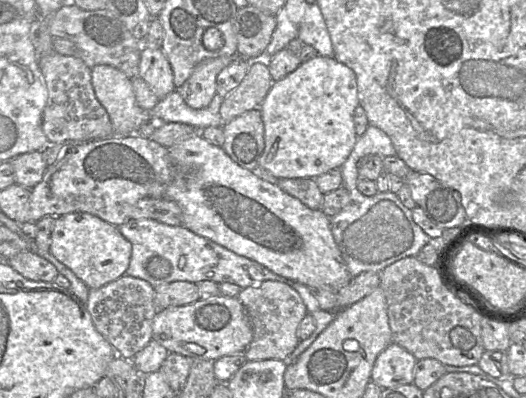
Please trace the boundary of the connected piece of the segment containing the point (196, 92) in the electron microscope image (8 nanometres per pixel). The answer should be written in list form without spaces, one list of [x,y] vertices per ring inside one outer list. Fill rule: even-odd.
[[[239,55],[211,58],[199,63],[190,77],[177,90],[185,103],[193,109],[207,107],[217,94],[217,76]]]

